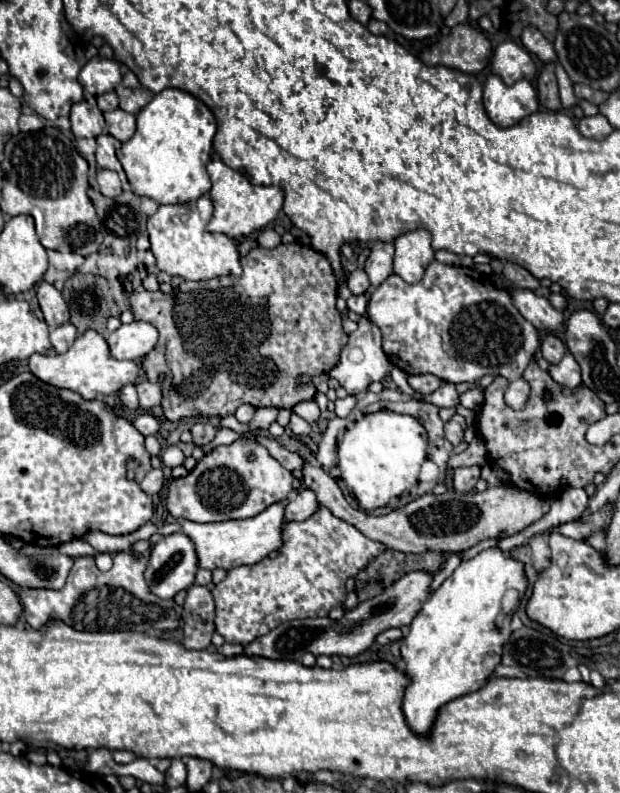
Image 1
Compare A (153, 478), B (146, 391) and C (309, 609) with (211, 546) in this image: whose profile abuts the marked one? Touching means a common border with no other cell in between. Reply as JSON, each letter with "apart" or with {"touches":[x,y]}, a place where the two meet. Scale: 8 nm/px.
{"A":"apart","B":"apart","C":{"touches":[248,564]}}

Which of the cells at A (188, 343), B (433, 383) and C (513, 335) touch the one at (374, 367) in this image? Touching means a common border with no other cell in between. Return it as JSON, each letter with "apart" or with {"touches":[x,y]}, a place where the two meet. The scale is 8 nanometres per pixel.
{"A":{"touches":[339,355]},"B":"apart","C":{"touches":[381,340]}}

